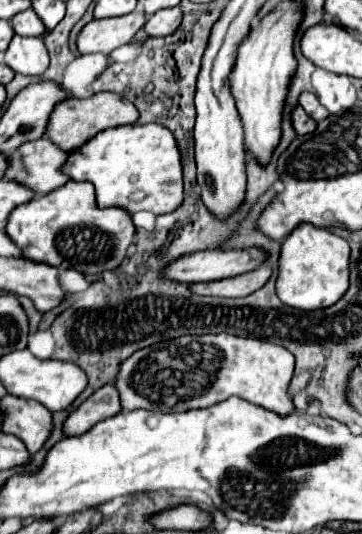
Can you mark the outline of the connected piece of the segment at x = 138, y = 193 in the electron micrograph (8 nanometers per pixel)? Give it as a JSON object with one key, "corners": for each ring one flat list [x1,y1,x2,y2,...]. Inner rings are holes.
{"corners":[[131,124,131,126,117,126,99,132,83,148,77,148,69,152,67,162,61,168,63,174,67,174,71,180,87,180,95,186,95,196,99,208,123,208,129,214,135,214,139,210,153,212,155,216,173,212,181,200,183,200,183,180,181,180,181,160,179,150,175,144,173,134,163,128,161,124]]}

